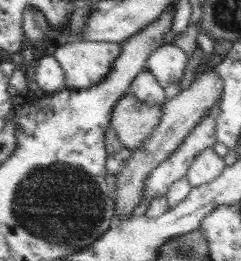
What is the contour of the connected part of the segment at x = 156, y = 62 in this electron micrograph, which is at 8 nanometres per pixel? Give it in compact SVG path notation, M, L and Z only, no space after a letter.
M166 41L148 55L144 69L148 69L157 83L164 88L181 78L185 65L187 56L179 47Z

